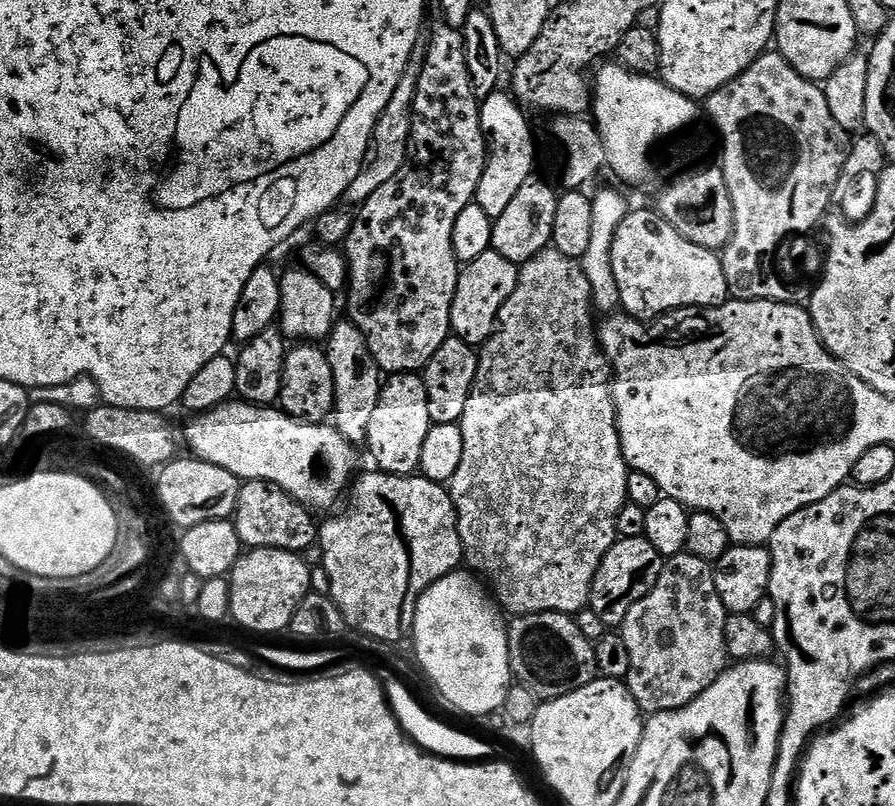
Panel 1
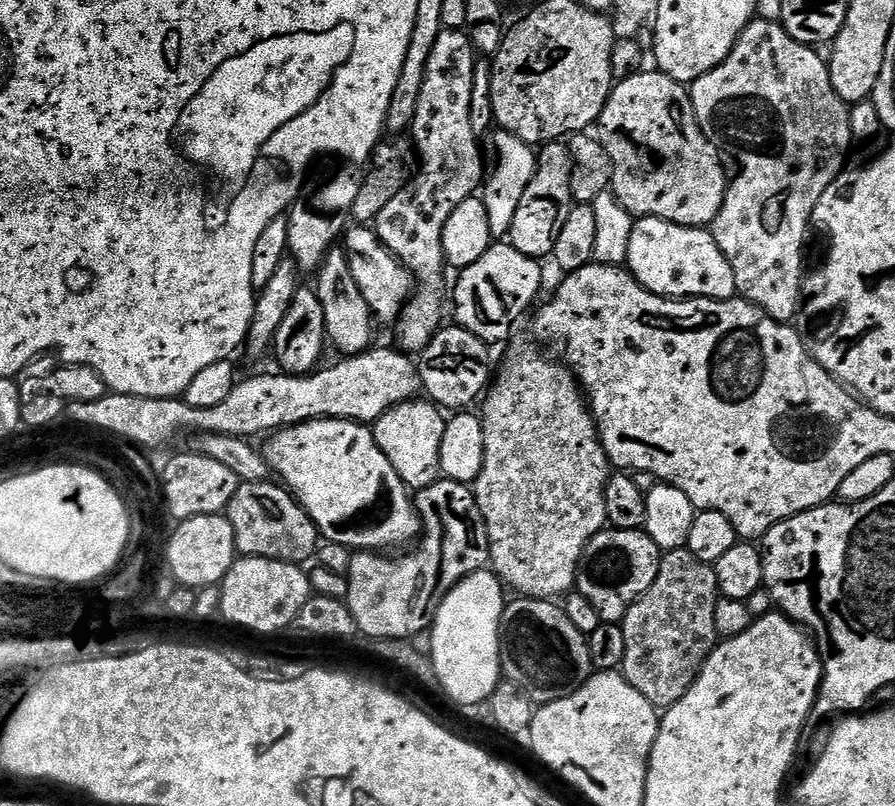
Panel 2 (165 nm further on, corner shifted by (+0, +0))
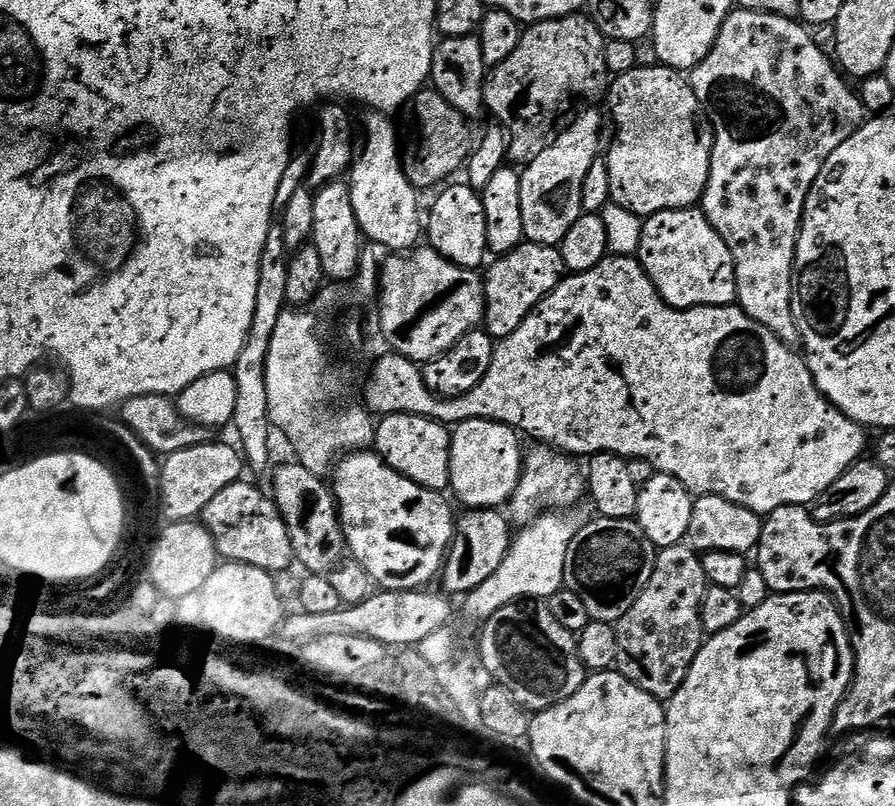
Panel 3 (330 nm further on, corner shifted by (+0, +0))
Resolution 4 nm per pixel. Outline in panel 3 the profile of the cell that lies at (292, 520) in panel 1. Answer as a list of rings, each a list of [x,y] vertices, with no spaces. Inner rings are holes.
[[[241,478],[226,486],[226,490],[222,490],[210,502],[210,506],[206,506],[202,523],[214,533],[225,561],[258,566],[267,572],[281,574],[296,560],[296,549],[292,547],[288,524],[277,508],[275,499],[246,481]]]

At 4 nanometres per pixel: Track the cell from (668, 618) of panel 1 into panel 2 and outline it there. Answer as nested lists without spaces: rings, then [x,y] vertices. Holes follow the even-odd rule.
[[[687,546],[664,552],[658,566],[658,578],[650,582],[650,590],[630,606],[625,614],[622,627],[626,634],[626,658],[622,665],[622,674],[657,710],[667,710],[676,705],[694,686],[700,671],[708,661],[710,653],[716,649],[718,637],[714,630],[714,610],[717,600],[721,599],[715,567],[702,558],[690,554]]]

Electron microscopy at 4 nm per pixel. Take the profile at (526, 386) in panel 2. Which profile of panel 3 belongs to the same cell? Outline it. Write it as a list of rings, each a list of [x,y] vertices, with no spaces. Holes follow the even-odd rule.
[[[532,446],[523,457],[524,470],[510,501],[511,515],[521,520],[521,525],[559,506],[568,510],[581,503],[586,496],[586,472],[579,459],[565,454],[551,446]]]

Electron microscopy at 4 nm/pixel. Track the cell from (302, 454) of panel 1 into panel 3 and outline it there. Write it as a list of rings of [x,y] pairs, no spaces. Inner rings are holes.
[[[372,450],[349,451],[339,461],[335,474],[334,495],[340,506],[340,517],[351,532],[346,544],[351,551],[352,548],[356,551],[353,552],[355,559],[363,561],[373,579],[389,589],[406,592],[431,585],[428,583],[443,573],[448,552],[458,531],[458,516],[452,513],[447,495],[423,488],[418,482],[394,471]]]

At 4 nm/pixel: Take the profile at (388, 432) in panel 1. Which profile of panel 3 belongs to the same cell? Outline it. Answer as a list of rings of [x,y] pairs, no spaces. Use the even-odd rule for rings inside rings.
[[[414,414],[385,416],[376,425],[375,451],[396,472],[418,482],[423,488],[443,493],[451,485],[450,446],[452,432],[437,420]]]

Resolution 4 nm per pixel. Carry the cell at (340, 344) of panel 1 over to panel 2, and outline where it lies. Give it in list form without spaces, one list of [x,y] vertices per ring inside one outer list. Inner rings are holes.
[[[337,246],[328,252],[323,266],[317,271],[316,278],[318,280],[314,282],[314,287],[319,294],[319,301],[322,302],[329,341],[333,346],[335,344],[343,357],[359,356],[373,343],[371,340],[374,317],[366,298],[363,298],[354,280],[353,271],[350,270],[348,256],[343,247]]]

